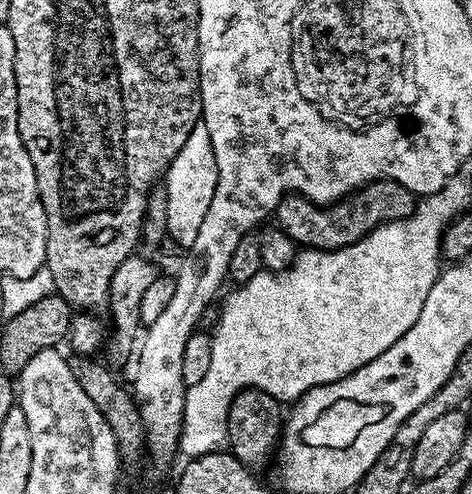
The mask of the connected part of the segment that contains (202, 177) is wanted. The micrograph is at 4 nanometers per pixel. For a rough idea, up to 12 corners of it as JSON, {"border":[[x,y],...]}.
{"border":[[203,121],[167,169],[164,230],[194,245],[218,165]]}

